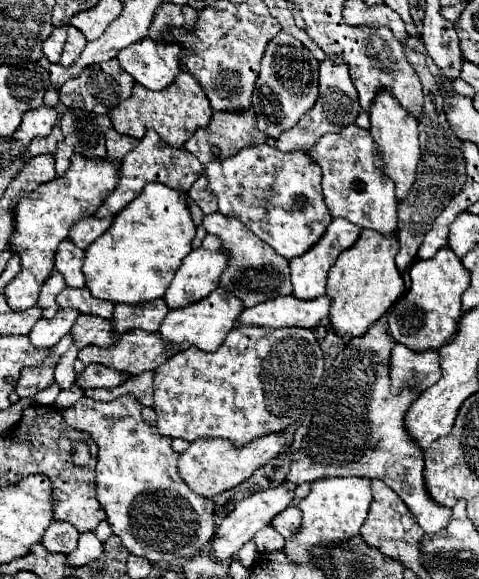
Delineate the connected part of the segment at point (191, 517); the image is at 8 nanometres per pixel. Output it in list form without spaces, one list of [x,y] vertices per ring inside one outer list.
[[[122,395],[110,403],[94,401],[82,397],[76,405],[68,407],[62,413],[64,421],[78,429],[86,431],[92,441],[98,445],[98,463],[96,463],[96,499],[104,507],[108,515],[108,523],[112,533],[118,535],[124,547],[138,557],[146,557],[152,563],[160,561],[176,561],[176,559],[190,559],[204,549],[208,539],[216,531],[214,523],[214,507],[216,503],[208,497],[194,493],[184,479],[178,475],[178,457],[172,449],[172,437],[160,435],[156,425],[148,425],[142,417],[142,403],[134,395]]]

